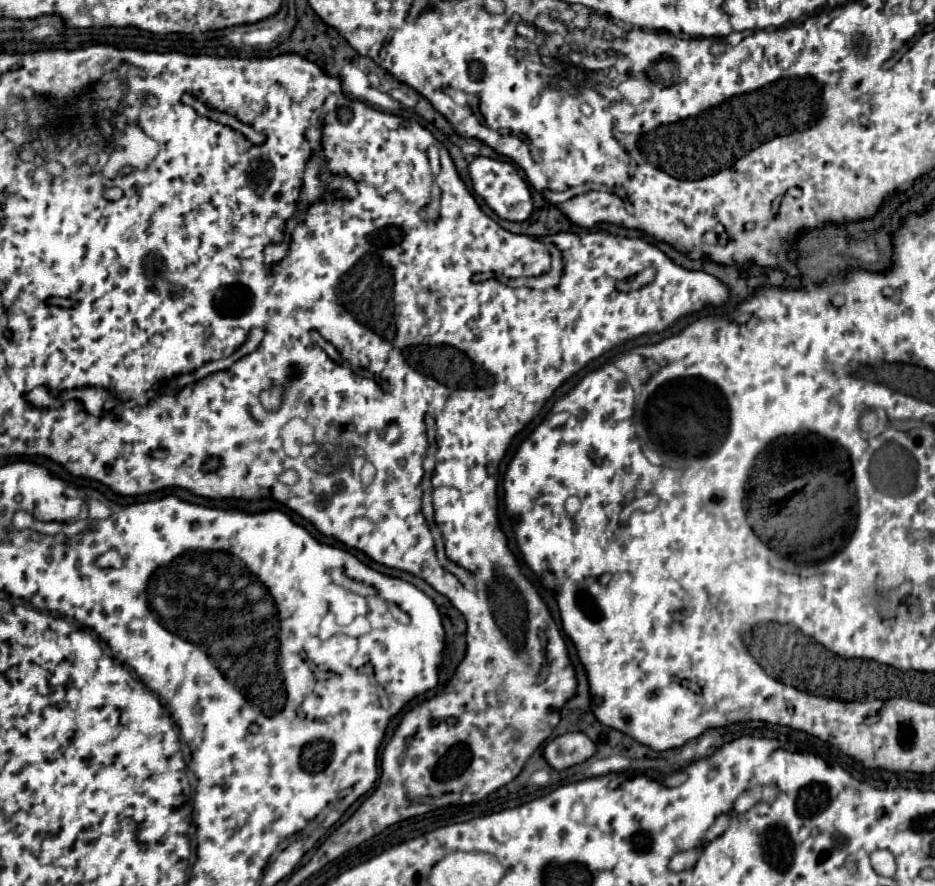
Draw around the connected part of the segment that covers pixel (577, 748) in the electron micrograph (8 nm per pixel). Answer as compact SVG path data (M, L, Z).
M564 733L552 739L546 749L544 757L552 769L566 769L576 763L590 759L596 753L596 745L590 741L586 733Z

